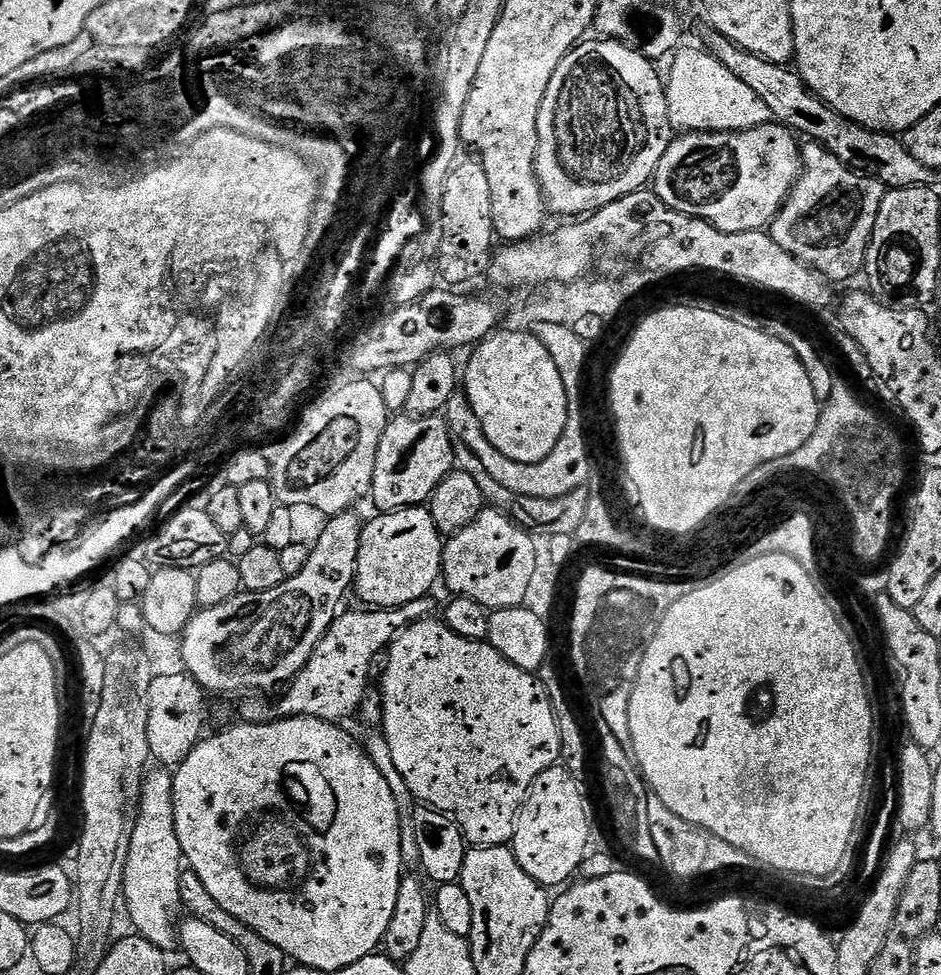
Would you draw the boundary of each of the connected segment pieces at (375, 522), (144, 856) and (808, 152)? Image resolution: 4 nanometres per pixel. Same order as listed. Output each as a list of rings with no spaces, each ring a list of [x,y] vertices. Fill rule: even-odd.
[[[421,506],[418,508],[403,508],[397,512],[386,512],[383,514],[373,515],[373,520],[363,525],[360,529],[360,545],[358,546],[358,562],[356,563],[356,579],[354,581],[354,592],[357,592],[362,599],[365,600],[365,605],[371,606],[376,610],[387,610],[389,608],[405,608],[410,602],[418,602],[419,600],[425,599],[429,595],[428,592],[442,576],[442,569],[444,566],[444,546],[445,541],[440,535],[438,526],[434,522],[434,518],[428,512],[427,507]]]
[[[160,766],[153,768],[153,772],[151,769],[143,777],[138,797],[138,807],[134,812],[130,850],[128,851],[126,870],[124,871],[122,904],[125,909],[128,907],[128,916],[132,919],[132,924],[136,927],[133,929],[135,929],[139,936],[154,942],[154,946],[171,950],[171,948],[175,949],[178,944],[178,917],[182,912],[180,895],[178,894],[178,882],[180,881],[180,873],[182,871],[182,853],[176,827],[174,826],[173,773]]]
[[[805,143],[801,174],[780,213],[772,219],[770,235],[782,250],[822,273],[825,280],[848,280],[864,272],[868,243],[885,191],[879,180],[847,168],[822,144]]]

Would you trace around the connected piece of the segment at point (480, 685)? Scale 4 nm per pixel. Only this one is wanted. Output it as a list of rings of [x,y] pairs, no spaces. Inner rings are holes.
[[[425,618],[420,620],[416,624],[411,624],[409,628],[403,629],[400,635],[388,645],[386,649],[386,657],[388,661],[384,664],[384,677],[380,680],[380,689],[378,689],[378,695],[380,697],[380,704],[384,707],[384,718],[382,721],[382,729],[384,728],[384,740],[388,743],[388,756],[392,759],[392,764],[396,767],[398,775],[404,779],[404,784],[413,792],[414,795],[420,799],[421,805],[437,808],[439,812],[447,812],[449,816],[455,820],[457,826],[462,830],[465,840],[473,848],[503,848],[511,845],[514,838],[514,830],[516,829],[516,819],[520,813],[520,808],[524,804],[524,799],[528,797],[528,791],[533,782],[538,778],[538,774],[542,774],[548,768],[557,767],[560,758],[560,735],[558,734],[558,722],[556,721],[556,715],[552,709],[552,702],[548,697],[547,690],[544,688],[543,683],[539,680],[536,674],[522,670],[518,666],[514,666],[514,662],[510,662],[506,658],[502,658],[502,654],[498,654],[498,650],[494,650],[494,646],[483,640],[471,640],[470,638],[462,638],[458,634],[454,634],[454,630],[450,630],[440,618]]]

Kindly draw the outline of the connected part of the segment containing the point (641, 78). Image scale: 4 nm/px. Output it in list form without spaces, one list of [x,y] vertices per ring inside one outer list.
[[[603,38],[585,39],[576,45],[566,58],[554,70],[554,78],[550,78],[550,86],[540,103],[538,110],[538,146],[536,147],[536,177],[540,180],[540,191],[544,194],[544,202],[549,213],[557,212],[560,218],[584,218],[597,212],[600,208],[610,206],[610,202],[618,202],[618,198],[628,196],[632,192],[639,192],[644,184],[656,175],[658,162],[662,162],[662,154],[666,154],[669,142],[674,139],[674,129],[668,121],[668,94],[665,81],[656,73],[657,65],[647,60],[642,54],[622,46],[616,40]]]

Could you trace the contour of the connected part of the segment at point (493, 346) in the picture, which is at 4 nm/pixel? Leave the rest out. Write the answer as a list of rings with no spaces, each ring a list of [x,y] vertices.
[[[497,330],[471,352],[468,369],[462,372],[462,391],[468,396],[490,445],[514,462],[540,462],[562,438],[567,420],[567,392],[554,358],[528,330]]]

